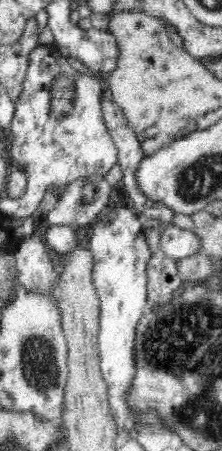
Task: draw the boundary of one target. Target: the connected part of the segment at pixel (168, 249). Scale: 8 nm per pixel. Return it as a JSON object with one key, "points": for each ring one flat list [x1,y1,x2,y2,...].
{"points":[[172,225,170,230,163,230,163,232,160,246,170,258,180,261,202,251,202,237,195,232,194,228,183,230]]}

